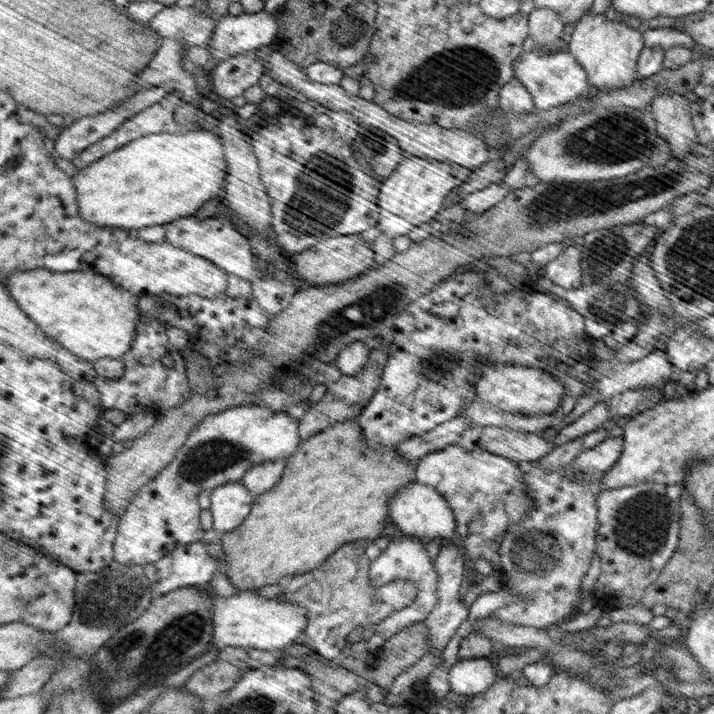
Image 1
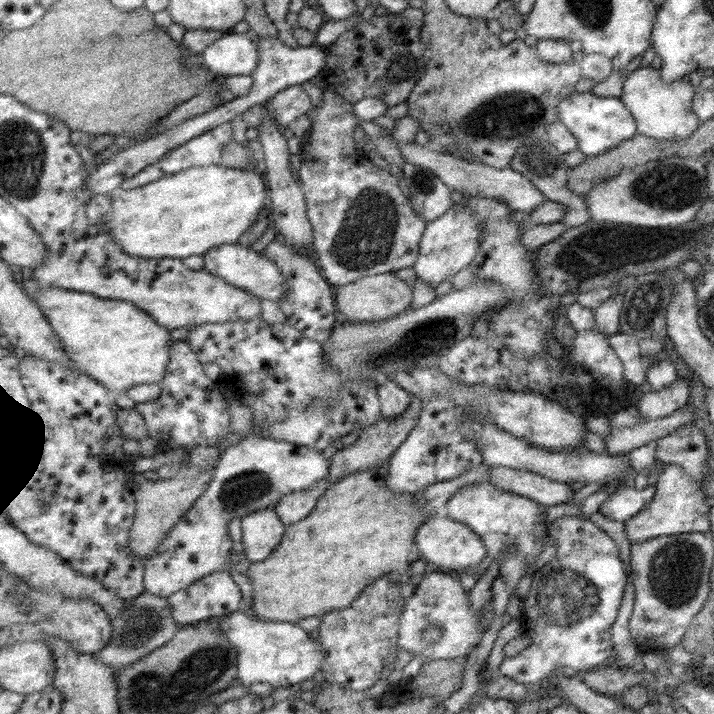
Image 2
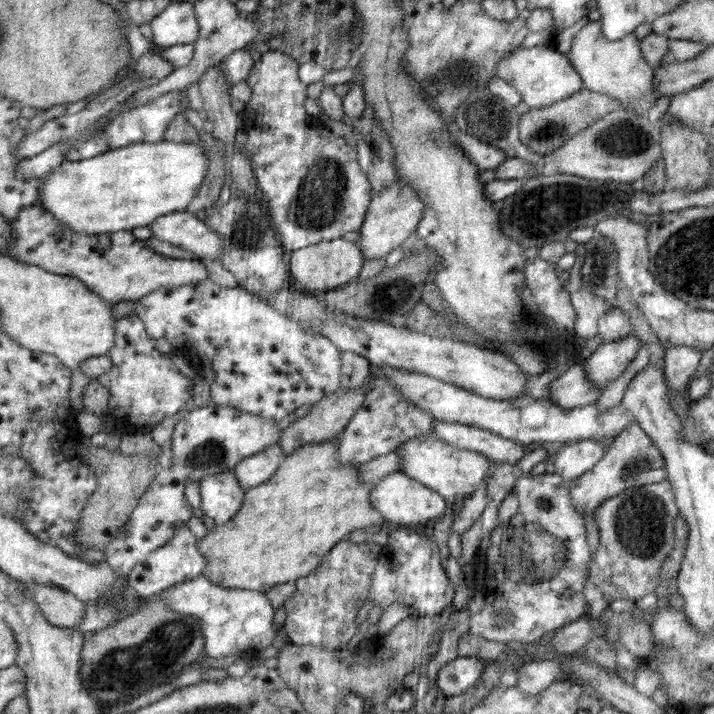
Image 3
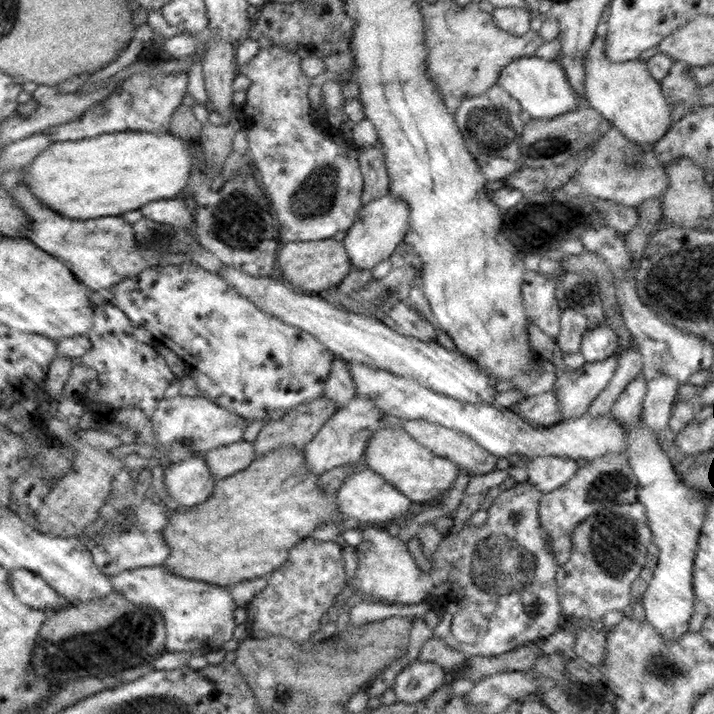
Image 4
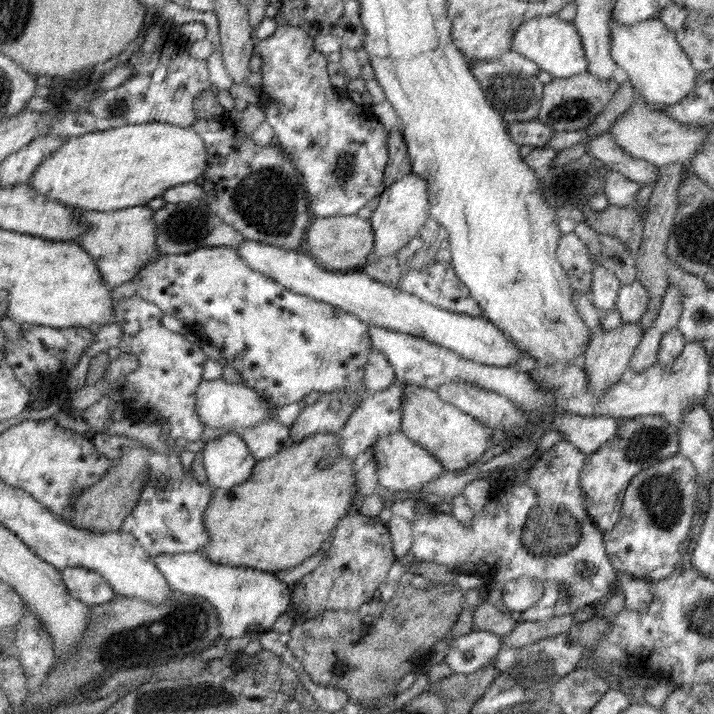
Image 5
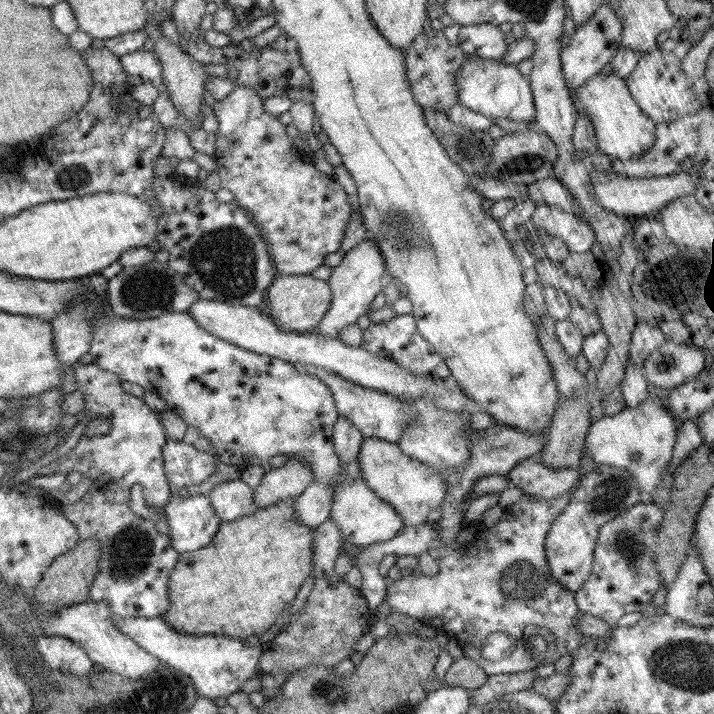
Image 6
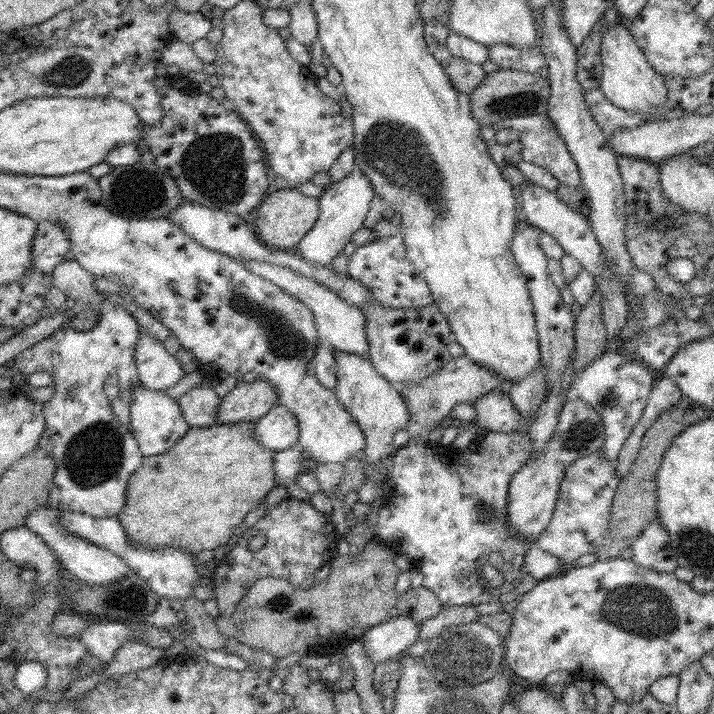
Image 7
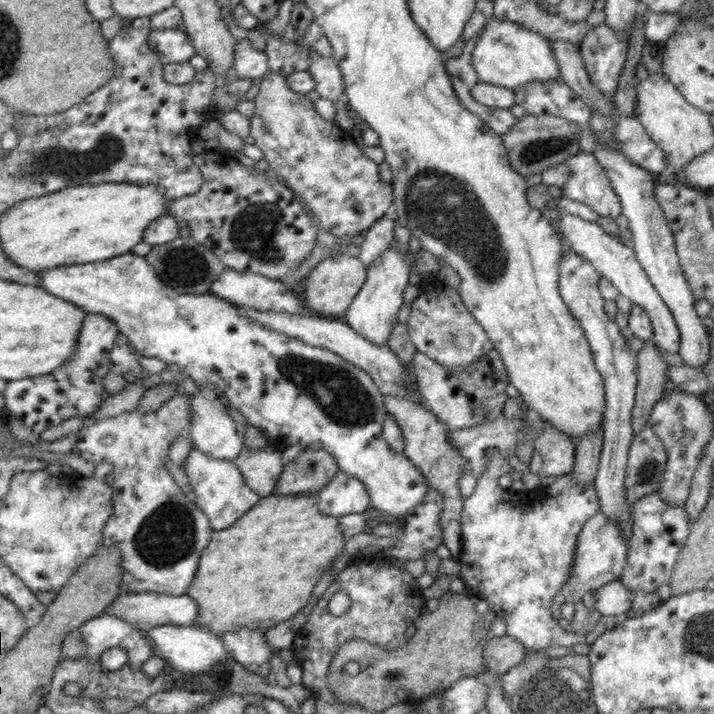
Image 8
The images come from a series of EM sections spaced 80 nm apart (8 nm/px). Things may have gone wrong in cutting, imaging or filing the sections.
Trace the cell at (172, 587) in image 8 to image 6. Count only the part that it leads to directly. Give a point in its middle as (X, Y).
(133, 561)

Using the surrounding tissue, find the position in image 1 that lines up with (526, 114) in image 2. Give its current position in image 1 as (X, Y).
(474, 72)

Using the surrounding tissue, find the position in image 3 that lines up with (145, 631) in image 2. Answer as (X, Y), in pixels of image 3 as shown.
(114, 604)

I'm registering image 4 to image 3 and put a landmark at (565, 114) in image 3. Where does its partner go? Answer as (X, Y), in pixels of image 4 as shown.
(568, 130)

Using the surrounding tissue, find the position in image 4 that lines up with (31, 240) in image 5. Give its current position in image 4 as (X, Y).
(0, 244)

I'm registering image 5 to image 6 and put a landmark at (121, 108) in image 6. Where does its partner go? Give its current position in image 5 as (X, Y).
(165, 42)

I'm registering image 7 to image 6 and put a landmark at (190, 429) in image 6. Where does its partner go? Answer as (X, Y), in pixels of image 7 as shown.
(169, 335)

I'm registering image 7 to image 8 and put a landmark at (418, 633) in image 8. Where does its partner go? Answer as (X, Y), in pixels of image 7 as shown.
(333, 577)

